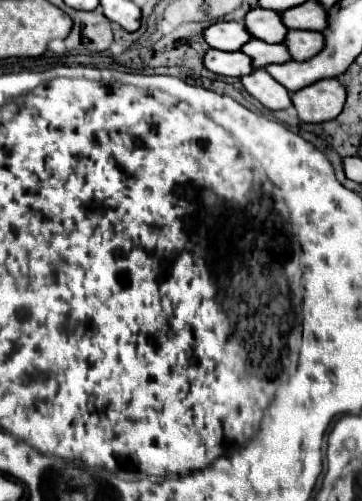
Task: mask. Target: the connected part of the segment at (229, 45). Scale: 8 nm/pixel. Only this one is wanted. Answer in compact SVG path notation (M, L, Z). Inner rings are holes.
M219 21L205 29L205 41L223 51L239 51L251 39L253 35L247 31L245 23L237 21Z

